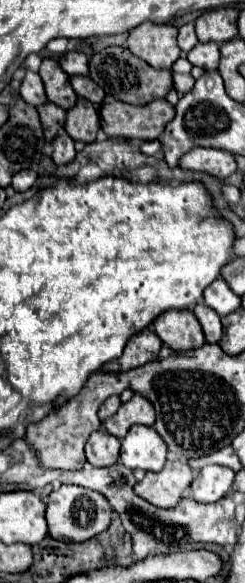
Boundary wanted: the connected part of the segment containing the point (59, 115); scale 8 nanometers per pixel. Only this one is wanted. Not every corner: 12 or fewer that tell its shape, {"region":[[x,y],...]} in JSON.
{"region":[[51,102],[37,108],[45,140],[57,136],[65,124],[65,110]]}

